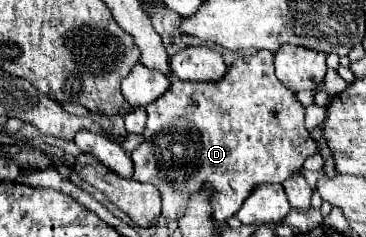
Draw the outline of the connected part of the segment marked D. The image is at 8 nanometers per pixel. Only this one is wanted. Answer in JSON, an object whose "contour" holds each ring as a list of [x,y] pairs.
{"contour":[[[259,50],[253,56],[239,56],[229,66],[227,74],[217,82],[183,82],[173,78],[171,88],[159,100],[147,104],[145,110],[145,142],[131,152],[135,168],[133,180],[149,182],[161,192],[163,216],[171,220],[183,214],[187,196],[203,182],[211,182],[215,188],[215,196],[211,200],[215,208],[215,220],[229,220],[241,208],[255,184],[281,184],[293,172],[301,170],[307,156],[319,152],[317,142],[303,124],[305,106],[295,98],[295,92],[285,88],[275,76],[273,54],[269,50]]]}

